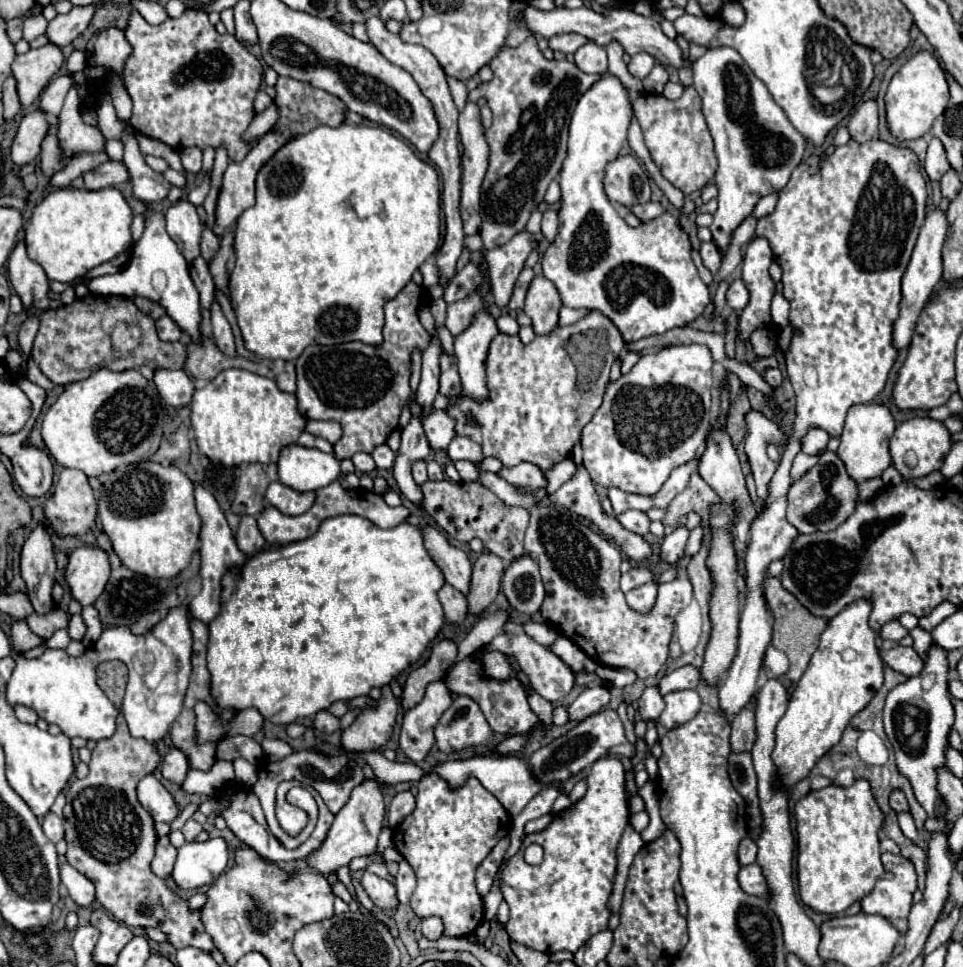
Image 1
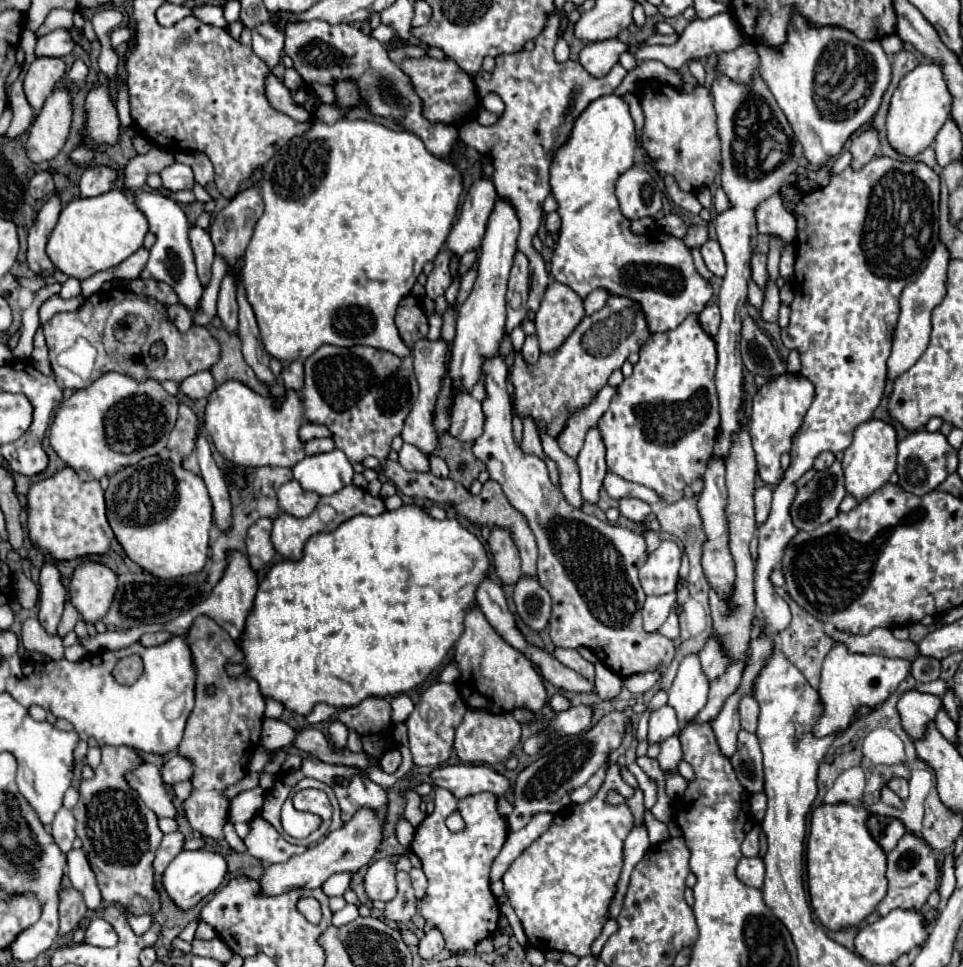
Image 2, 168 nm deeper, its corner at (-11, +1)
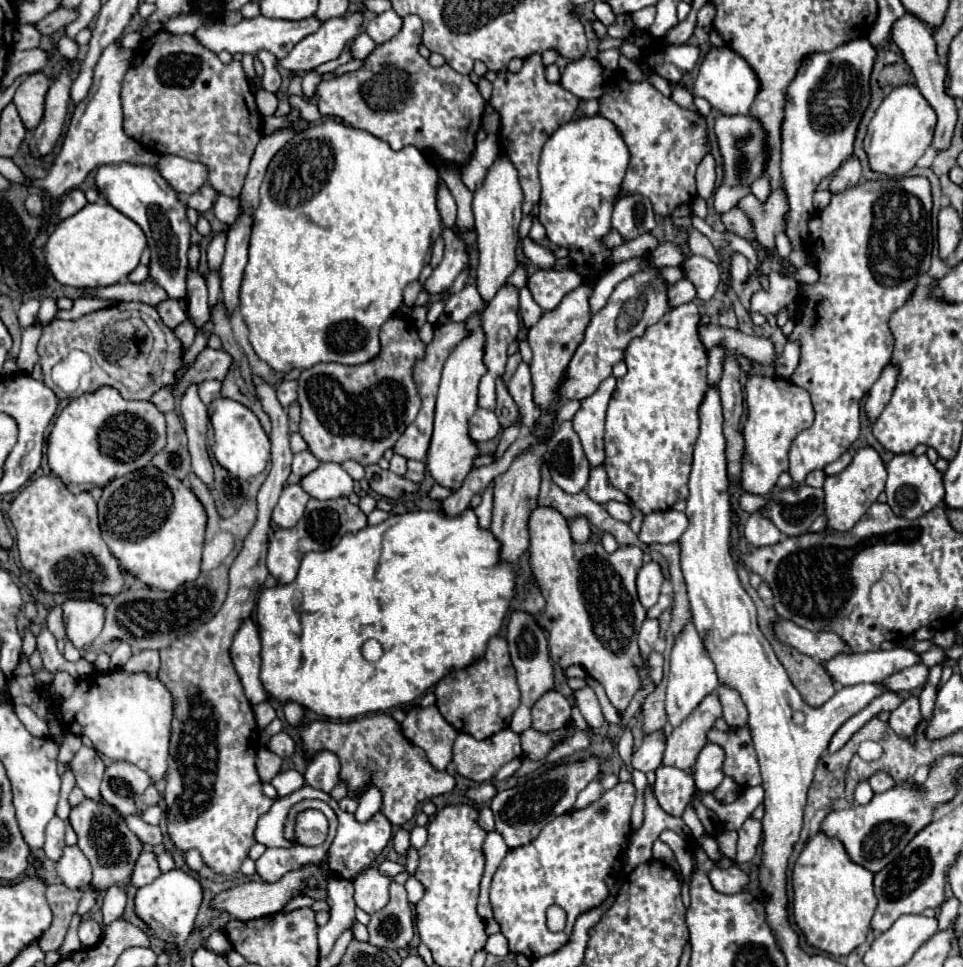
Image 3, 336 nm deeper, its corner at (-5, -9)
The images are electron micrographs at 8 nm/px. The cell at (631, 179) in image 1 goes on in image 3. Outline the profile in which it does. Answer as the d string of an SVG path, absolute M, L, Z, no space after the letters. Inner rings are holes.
M622 196L614 204L612 228L622 234L624 240L634 240L644 232L652 232L656 228L656 218L652 204L646 196Z

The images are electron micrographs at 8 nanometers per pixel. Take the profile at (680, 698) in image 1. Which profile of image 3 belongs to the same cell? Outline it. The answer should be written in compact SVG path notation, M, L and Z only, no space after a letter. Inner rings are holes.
M688 622L674 638L674 646L670 652L670 674L668 674L668 688L666 688L666 714L670 724L678 726L682 720L686 720L688 714L704 700L704 696L716 690L716 684L718 684L716 668L706 652L704 638L696 630L694 622Z

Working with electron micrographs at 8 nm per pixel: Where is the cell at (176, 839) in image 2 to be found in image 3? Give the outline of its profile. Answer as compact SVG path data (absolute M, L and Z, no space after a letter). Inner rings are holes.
M142 852L134 864L130 884L136 888L142 888L142 886L152 884L158 876L160 876L160 868L156 862L156 854L154 852Z

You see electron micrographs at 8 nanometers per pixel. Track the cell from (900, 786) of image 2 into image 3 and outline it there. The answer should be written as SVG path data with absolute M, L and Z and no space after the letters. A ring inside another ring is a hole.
M876 772L876 774L872 774L872 776L868 778L868 784L870 784L870 788L872 788L874 792L886 792L888 788L894 786L894 780L892 780L892 776L886 774L886 772Z

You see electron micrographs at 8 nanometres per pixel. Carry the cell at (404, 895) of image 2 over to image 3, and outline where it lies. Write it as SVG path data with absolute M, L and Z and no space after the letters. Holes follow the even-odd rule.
M390 882L390 902L370 916L368 942L380 950L402 950L414 936L412 912L402 884Z

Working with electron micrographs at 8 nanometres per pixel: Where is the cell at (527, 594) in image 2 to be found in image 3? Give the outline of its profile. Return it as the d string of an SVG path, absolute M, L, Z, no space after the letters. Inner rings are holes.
M514 612L508 624L508 648L510 648L510 656L512 656L512 664L516 668L516 676L518 676L518 686L522 692L522 702L516 708L512 722L510 722L510 730L514 730L516 734L522 734L524 730L528 730L532 726L530 720L530 708L534 706L534 702L548 690L554 688L554 670L550 664L550 656L548 656L548 644L546 644L546 636L542 632L542 628L532 620L532 616L528 616L526 612Z

